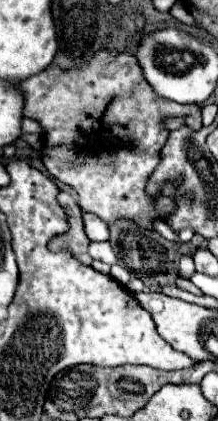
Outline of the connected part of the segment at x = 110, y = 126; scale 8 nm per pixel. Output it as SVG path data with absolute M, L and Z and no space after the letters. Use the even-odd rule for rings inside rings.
M98 51L96 57L88 63L88 67L84 69L60 69L56 65L46 67L46 71L22 81L16 85L20 89L20 93L24 95L24 115L32 117L36 121L42 123L44 127L44 165L48 169L48 173L52 177L56 177L58 181L70 185L76 193L78 193L78 203L82 207L82 211L90 211L94 215L98 215L102 221L106 223L114 223L118 217L130 217L134 219L140 227L150 229L150 221L164 213L170 213L174 209L174 187L164 187L162 195L152 201L144 187L146 187L146 179L150 177L150 173L156 169L158 159L160 159L160 149L166 143L168 137L168 129L162 127L162 119L164 117L172 117L172 115L180 115L186 119L186 125L190 125L192 129L200 129L202 127L202 119L200 119L200 107L198 105L178 105L170 99L158 99L158 95L154 95L154 89L146 83L146 79L142 79L142 69L138 67L138 61L134 55L130 53L118 53L118 51ZM84 135L88 139L88 143L76 143L76 137ZM98 149L106 149L114 163L112 165L104 165L98 157ZM76 159L84 159L84 165L72 165L72 161Z

